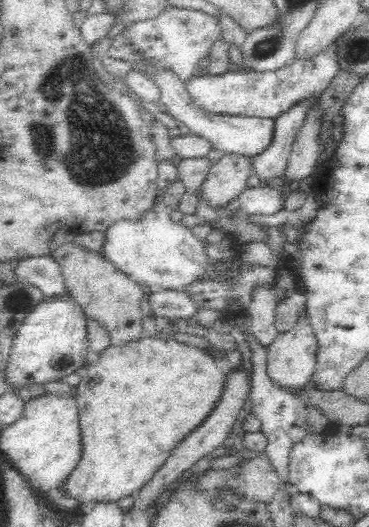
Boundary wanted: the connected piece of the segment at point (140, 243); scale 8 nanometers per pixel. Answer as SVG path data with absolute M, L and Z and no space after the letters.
M159 158L157 162L157 204L152 212L137 219L137 221L117 221L107 231L104 231L104 244L101 253L113 261L117 270L125 273L136 283L150 288L152 293L165 289L183 289L195 279L219 277L225 279L225 267L215 267L213 261L205 252L205 243L197 238L192 228L181 221L174 222L170 218L171 208L162 202L161 192L164 187L176 178L177 164L171 158Z

